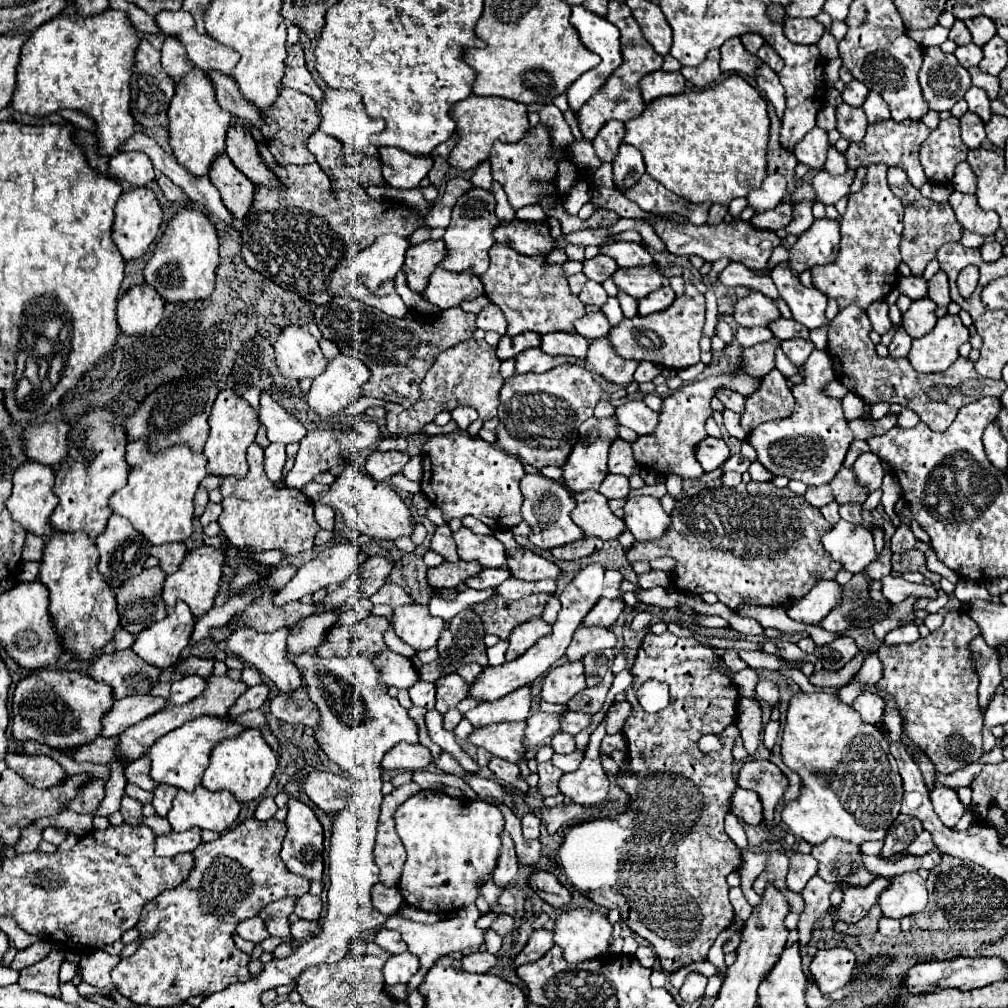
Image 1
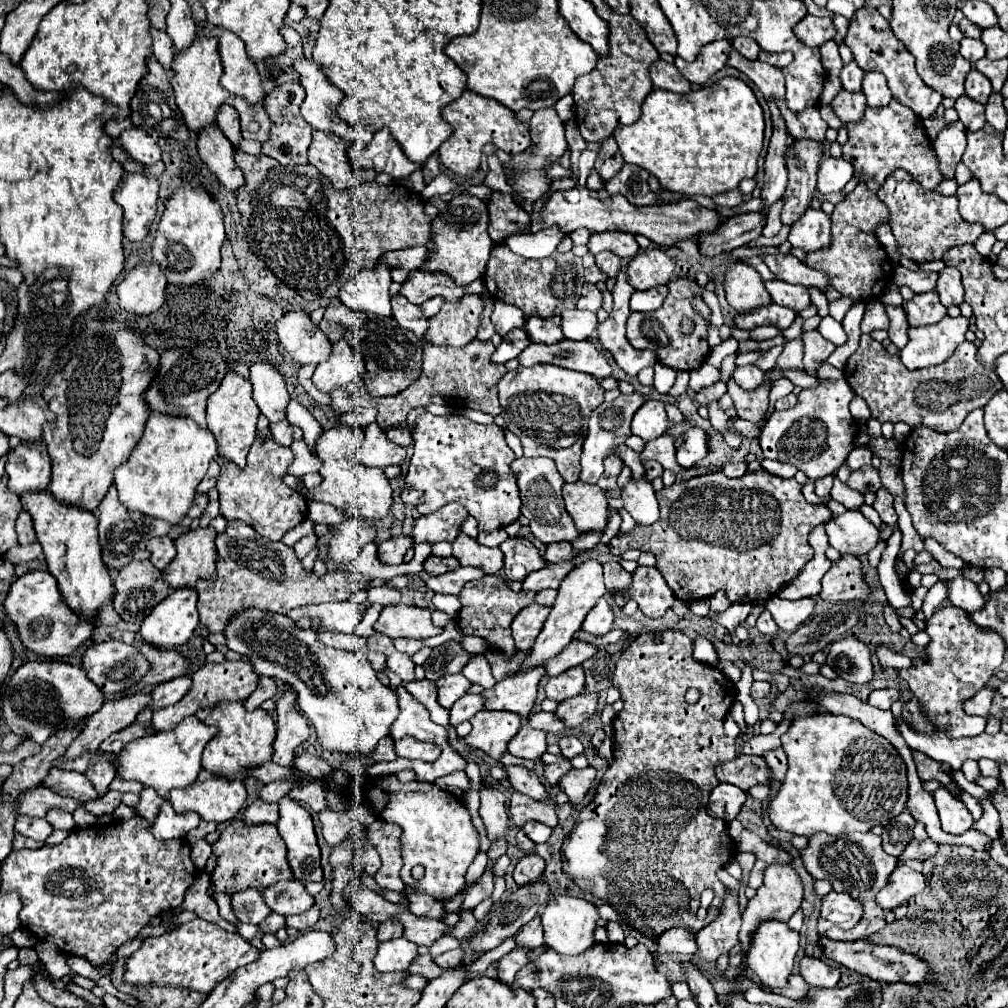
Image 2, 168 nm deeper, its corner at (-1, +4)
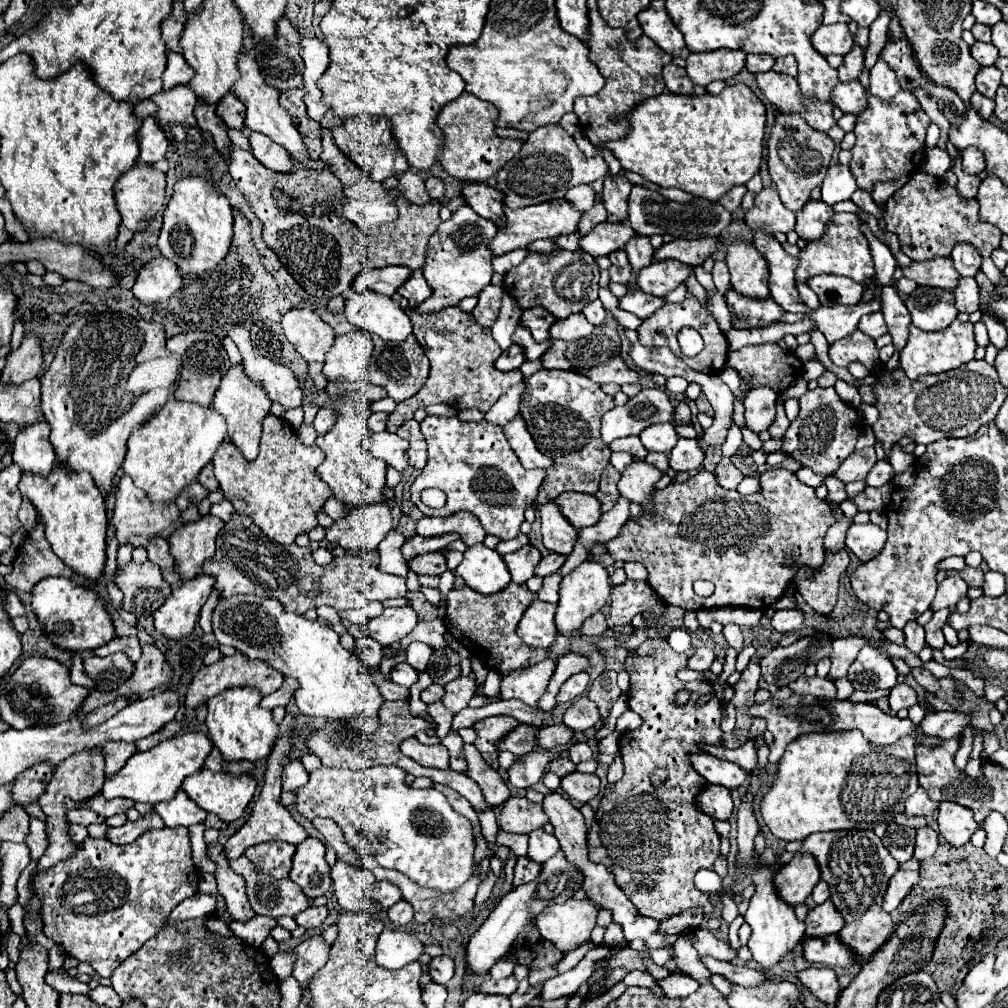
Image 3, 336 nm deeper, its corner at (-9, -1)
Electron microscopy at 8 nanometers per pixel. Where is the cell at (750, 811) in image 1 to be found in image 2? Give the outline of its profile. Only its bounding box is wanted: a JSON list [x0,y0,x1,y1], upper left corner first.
[707,783,747,821]

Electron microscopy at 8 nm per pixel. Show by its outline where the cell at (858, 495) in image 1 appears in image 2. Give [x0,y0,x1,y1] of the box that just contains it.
[847,467,881,493]

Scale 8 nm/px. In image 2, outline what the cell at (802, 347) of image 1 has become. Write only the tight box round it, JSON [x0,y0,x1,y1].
[801,331,835,375]

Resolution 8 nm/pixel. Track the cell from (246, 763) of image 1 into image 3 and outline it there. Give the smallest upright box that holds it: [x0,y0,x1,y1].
[207,686,279,760]

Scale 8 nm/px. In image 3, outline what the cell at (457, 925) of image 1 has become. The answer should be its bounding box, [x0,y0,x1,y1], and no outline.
[329,860,381,912]

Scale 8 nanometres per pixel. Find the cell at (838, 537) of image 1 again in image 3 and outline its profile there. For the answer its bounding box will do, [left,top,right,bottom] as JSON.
[847,522,887,560]

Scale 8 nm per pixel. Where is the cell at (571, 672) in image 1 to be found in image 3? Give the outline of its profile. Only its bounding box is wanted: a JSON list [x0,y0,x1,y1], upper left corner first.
[557,672,589,704]

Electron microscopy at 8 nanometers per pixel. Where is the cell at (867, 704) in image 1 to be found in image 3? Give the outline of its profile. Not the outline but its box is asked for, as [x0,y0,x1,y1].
[889,684,917,712]

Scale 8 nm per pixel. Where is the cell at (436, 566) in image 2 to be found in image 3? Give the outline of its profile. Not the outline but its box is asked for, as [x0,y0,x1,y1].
[407,552,445,576]

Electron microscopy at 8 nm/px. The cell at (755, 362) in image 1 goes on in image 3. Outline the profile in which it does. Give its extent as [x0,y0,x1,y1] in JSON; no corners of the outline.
[745,388,777,434]

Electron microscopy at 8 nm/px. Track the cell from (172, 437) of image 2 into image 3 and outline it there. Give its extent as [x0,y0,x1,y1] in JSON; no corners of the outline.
[123,396,225,502]

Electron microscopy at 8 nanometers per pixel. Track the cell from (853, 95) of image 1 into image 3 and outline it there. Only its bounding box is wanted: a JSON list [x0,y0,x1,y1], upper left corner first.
[837,46,863,82]

